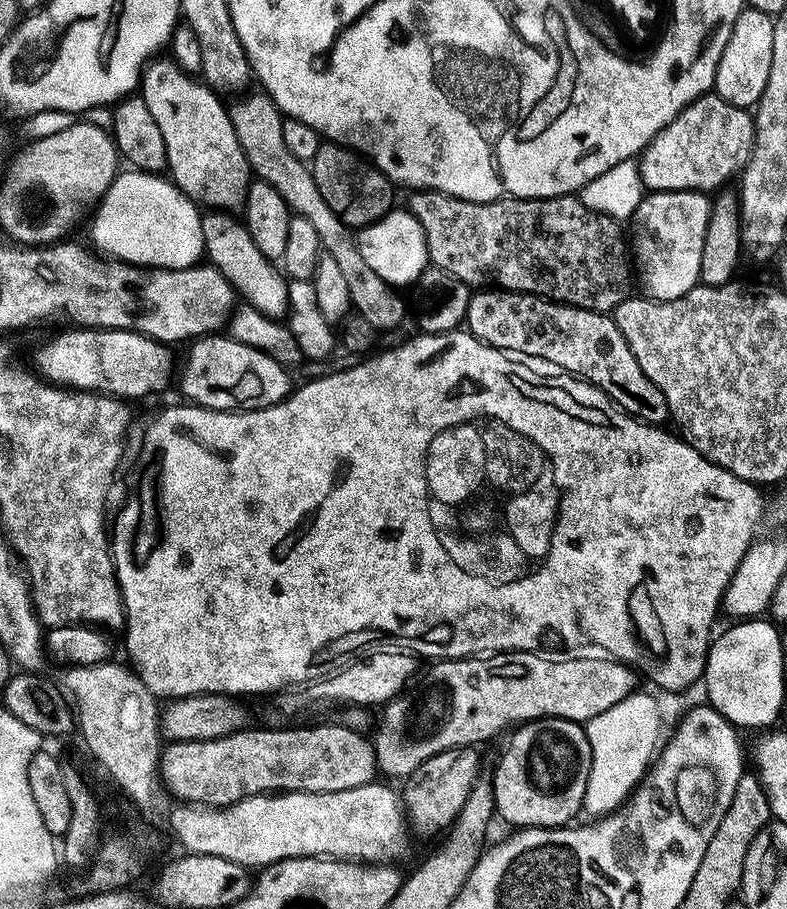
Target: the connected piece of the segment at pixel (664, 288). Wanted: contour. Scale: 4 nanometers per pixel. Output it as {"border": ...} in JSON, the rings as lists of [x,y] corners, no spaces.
{"border":[[[657,192],[645,195],[636,211],[636,244],[634,240],[634,264],[638,269],[638,280],[644,283],[649,297],[665,304],[671,300],[680,300],[690,290],[701,283],[702,250],[706,246],[706,230],[710,226],[713,201],[707,195],[698,192]]]}

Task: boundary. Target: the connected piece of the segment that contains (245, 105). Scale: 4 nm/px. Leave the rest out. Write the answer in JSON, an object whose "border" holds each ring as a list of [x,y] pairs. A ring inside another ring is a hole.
{"border":[[[266,94],[259,95],[248,96],[245,100],[238,101],[230,110],[238,142],[242,142],[242,150],[250,162],[255,179],[269,183],[278,190],[290,212],[314,226],[323,251],[330,258],[334,258],[338,267],[342,269],[342,275],[350,286],[352,305],[357,313],[360,311],[359,319],[375,328],[377,333],[394,331],[408,312],[403,298],[400,297],[403,295],[391,284],[378,278],[378,274],[374,274],[370,266],[366,266],[353,229],[343,224],[330,210],[330,206],[326,206],[326,198],[322,198],[322,190],[318,190],[318,182],[314,182],[311,167],[305,161],[294,158],[294,154],[290,154],[290,149],[286,146],[286,137],[282,134],[286,119],[284,113]]]}

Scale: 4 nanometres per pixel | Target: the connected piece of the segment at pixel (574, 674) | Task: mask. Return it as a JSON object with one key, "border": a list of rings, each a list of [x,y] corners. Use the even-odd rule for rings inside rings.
{"border":[[[505,652],[487,658],[433,663],[416,692],[416,700],[404,694],[383,709],[384,721],[374,739],[379,771],[383,775],[385,772],[388,776],[410,778],[423,764],[430,762],[430,758],[455,748],[481,746],[487,740],[494,739],[507,724],[523,726],[534,720],[569,720],[586,726],[639,689],[639,673],[611,658],[597,656],[578,660],[547,660],[546,657],[534,652]]]}

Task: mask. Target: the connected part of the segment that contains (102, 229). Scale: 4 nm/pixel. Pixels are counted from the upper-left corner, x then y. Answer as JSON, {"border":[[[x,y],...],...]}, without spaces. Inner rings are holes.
{"border":[[[125,171],[117,176],[95,212],[92,220],[95,251],[105,252],[108,255],[105,257],[113,261],[151,270],[192,268],[205,259],[201,209],[163,175]]]}

